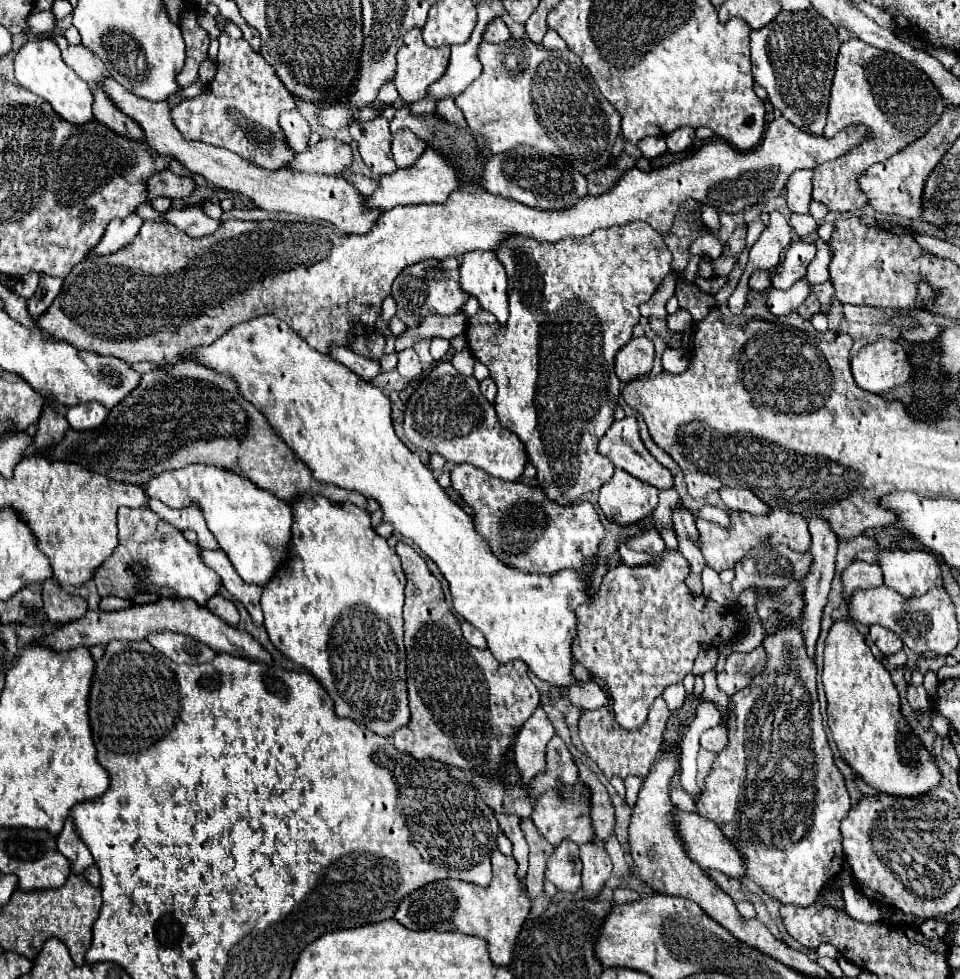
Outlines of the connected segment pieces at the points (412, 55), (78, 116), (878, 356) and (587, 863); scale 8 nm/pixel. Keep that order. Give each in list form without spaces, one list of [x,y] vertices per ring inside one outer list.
[[[421,29],[405,33],[403,47],[397,53],[395,85],[405,103],[413,103],[427,95],[427,87],[443,77],[449,63],[449,47],[431,49],[423,43]]]
[[[29,39],[21,47],[21,51],[15,55],[15,77],[21,87],[45,99],[65,121],[73,125],[83,125],[93,119],[93,93],[89,85],[83,83],[83,79],[79,79],[75,71],[71,71],[71,67],[63,63],[61,51],[51,39]]]
[[[889,339],[865,345],[853,359],[851,371],[855,383],[875,395],[903,385],[911,375],[911,365],[903,347]]]
[[[589,841],[581,845],[581,861],[582,861],[582,887],[583,895],[589,899],[595,899],[609,875],[611,875],[611,859],[609,853],[605,851],[605,847],[597,841]]]

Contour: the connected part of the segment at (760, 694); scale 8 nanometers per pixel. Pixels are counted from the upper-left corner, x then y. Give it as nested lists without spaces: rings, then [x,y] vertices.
[[[789,621],[785,627],[777,627],[777,631],[763,641],[763,649],[767,651],[767,663],[765,663],[763,671],[755,679],[751,679],[751,685],[747,685],[745,689],[741,689],[729,697],[729,709],[727,709],[727,721],[725,721],[725,727],[729,731],[729,741],[727,741],[727,747],[715,757],[715,761],[711,765],[711,773],[705,777],[705,789],[695,799],[695,807],[697,807],[697,815],[707,817],[713,823],[717,823],[719,829],[725,833],[725,837],[733,839],[733,843],[737,845],[737,851],[745,857],[747,878],[754,880],[781,905],[785,905],[785,903],[809,905],[809,903],[815,903],[823,885],[831,877],[839,875],[839,871],[841,871],[841,863],[845,861],[845,855],[843,855],[843,847],[841,847],[839,825],[841,825],[841,819],[847,815],[851,801],[849,801],[849,793],[847,793],[845,783],[843,783],[843,775],[839,773],[839,769],[833,763],[833,751],[827,743],[827,735],[825,735],[825,729],[821,723],[817,687],[815,687],[817,665],[815,665],[815,659],[811,659],[805,651],[805,643],[803,643],[803,635],[799,631],[799,625],[793,625]]]

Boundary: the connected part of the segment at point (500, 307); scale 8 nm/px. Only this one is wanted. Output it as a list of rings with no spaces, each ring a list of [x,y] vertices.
[[[469,251],[461,259],[461,287],[477,297],[481,307],[505,323],[509,317],[507,305],[507,275],[493,251]]]

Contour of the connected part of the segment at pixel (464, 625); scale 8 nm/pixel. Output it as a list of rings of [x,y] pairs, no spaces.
[[[461,621],[461,631],[463,631],[463,637],[469,645],[473,647],[487,647],[485,645],[485,639],[483,639],[483,633],[477,631],[473,625],[469,625],[467,621]]]

